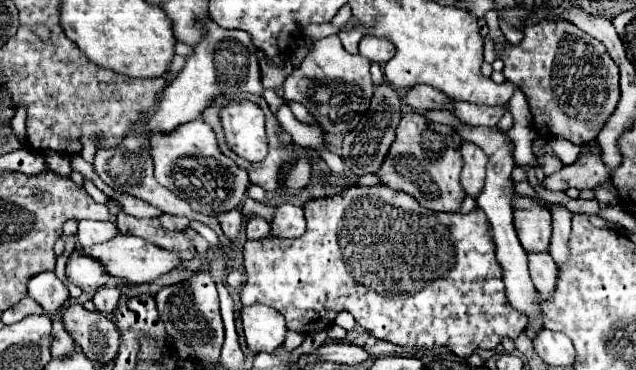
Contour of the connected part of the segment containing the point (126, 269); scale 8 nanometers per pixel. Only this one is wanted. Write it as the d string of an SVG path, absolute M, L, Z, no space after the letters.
M118 233L116 237L112 237L110 241L104 241L104 243L98 243L98 245L92 245L92 247L80 247L80 251L90 255L92 259L98 259L100 263L104 263L108 275L124 277L132 283L150 283L156 277L160 277L162 273L168 273L168 271L172 271L174 267L180 265L176 253L164 251L164 249L144 241L142 237L122 235L122 233Z

